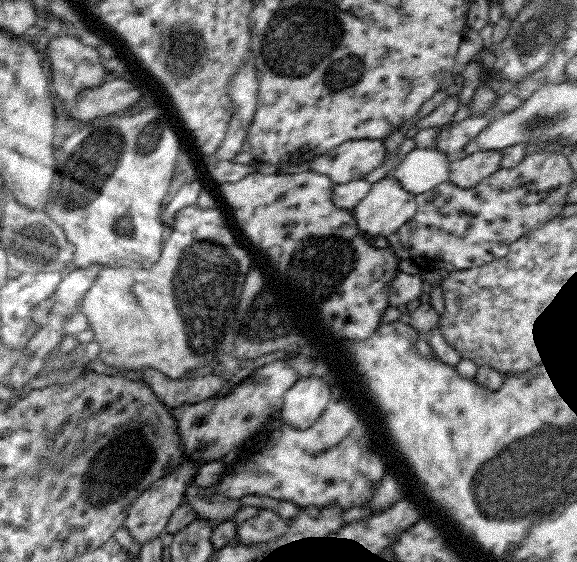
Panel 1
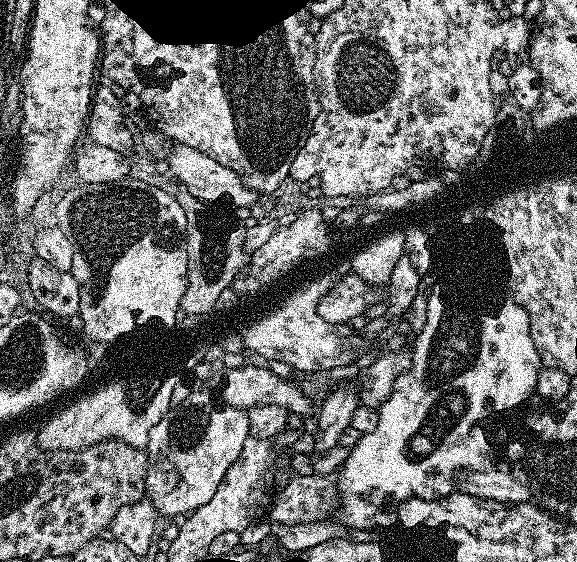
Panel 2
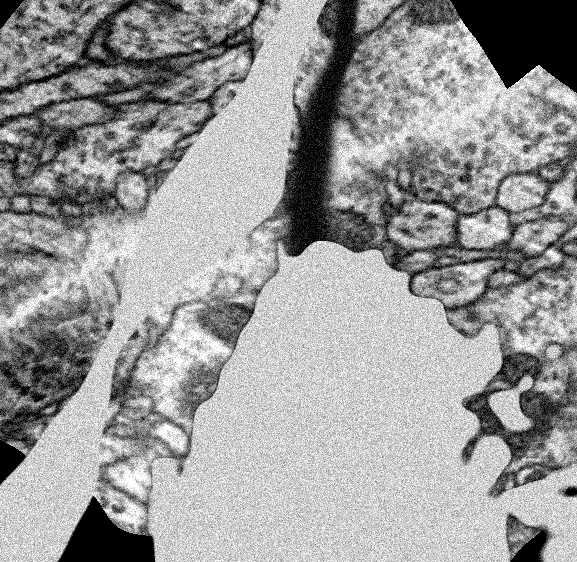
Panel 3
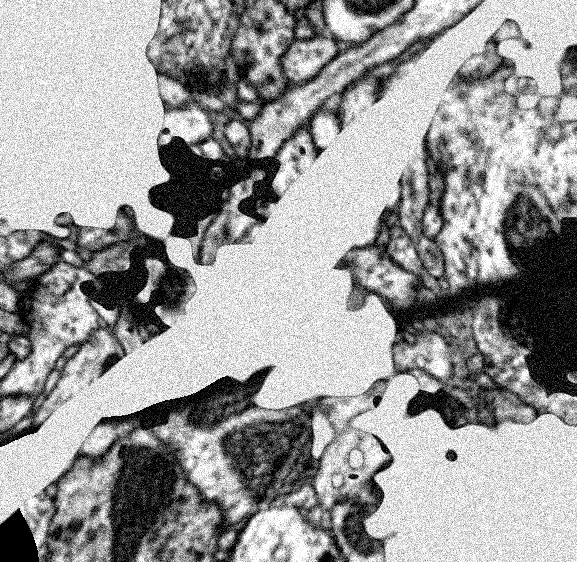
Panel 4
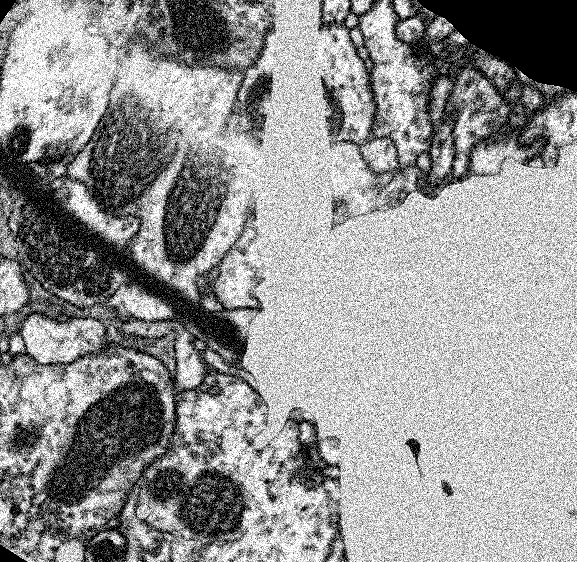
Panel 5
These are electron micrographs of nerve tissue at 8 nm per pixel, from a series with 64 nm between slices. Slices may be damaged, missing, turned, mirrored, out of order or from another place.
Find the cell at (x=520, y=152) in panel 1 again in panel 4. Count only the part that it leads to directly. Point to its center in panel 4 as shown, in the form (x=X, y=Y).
(x=304, y=30)

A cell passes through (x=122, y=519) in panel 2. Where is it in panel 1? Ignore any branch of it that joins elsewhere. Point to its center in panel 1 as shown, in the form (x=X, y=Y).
(x=150, y=554)

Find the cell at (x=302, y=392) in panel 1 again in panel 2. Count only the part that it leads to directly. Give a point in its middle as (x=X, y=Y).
(x=262, y=421)

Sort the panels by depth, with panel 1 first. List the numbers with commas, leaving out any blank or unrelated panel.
1, 3, 4, 5, 2

